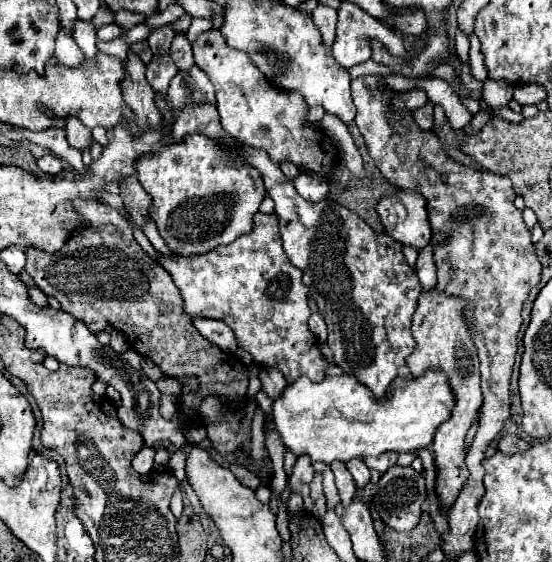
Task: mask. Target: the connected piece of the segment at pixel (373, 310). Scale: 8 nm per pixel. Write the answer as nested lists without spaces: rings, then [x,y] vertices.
[[[200,104],[200,108],[182,108],[178,112],[178,118],[174,122],[174,140],[180,142],[188,134],[204,134],[210,140],[216,140],[218,146],[224,146],[226,152],[230,152],[234,158],[242,160],[242,164],[256,168],[262,178],[268,196],[274,200],[274,212],[280,220],[280,236],[282,246],[292,264],[302,268],[304,278],[302,282],[310,288],[310,298],[316,300],[320,314],[324,316],[328,324],[328,346],[334,352],[334,362],[340,366],[346,374],[354,374],[364,386],[368,386],[374,396],[382,398],[386,394],[388,384],[398,376],[396,364],[406,364],[406,356],[410,356],[416,342],[412,340],[412,314],[416,312],[418,298],[422,292],[422,284],[418,282],[418,276],[414,268],[406,262],[402,254],[402,244],[392,240],[388,234],[374,232],[362,218],[358,218],[348,208],[336,204],[334,200],[318,200],[308,202],[304,200],[292,182],[282,174],[278,164],[272,164],[266,152],[258,148],[248,148],[228,136],[224,128],[220,128],[220,116],[216,112],[214,104]]]

